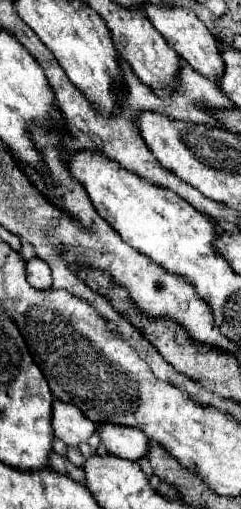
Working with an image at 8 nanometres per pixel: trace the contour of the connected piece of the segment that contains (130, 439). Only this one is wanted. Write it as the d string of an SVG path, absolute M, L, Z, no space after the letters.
M96 424L96 430L100 434L100 442L108 452L112 452L118 458L126 460L138 460L146 454L146 436L138 432L138 428L126 428L120 424Z

